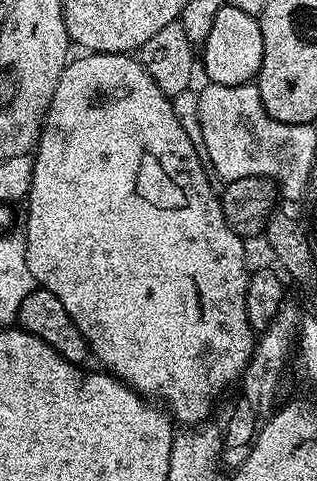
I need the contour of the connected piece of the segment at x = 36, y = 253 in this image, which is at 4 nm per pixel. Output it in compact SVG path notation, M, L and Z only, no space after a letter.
M88 52L80 57L84 58L73 57L69 61L58 80L58 88L54 88L50 108L44 113L40 141L34 151L32 183L26 199L28 219L24 222L24 234L22 233L26 264L37 287L48 290L58 296L58 300L62 300L66 312L70 312L70 320L78 324L78 332L82 332L82 336L88 341L91 357L97 358L107 373L125 382L137 394L149 400L159 400L177 423L197 424L209 421L214 403L224 394L223 390L231 382L232 385L239 383L249 360L252 359L254 331L246 316L250 269L248 270L248 258L244 255L245 239L239 238L230 228L230 224L226 224L220 195L211 188L206 165L198 158L194 144L190 142L174 114L172 99L165 96L158 84L154 84L150 72L142 68L139 57L131 53L95 52Z

